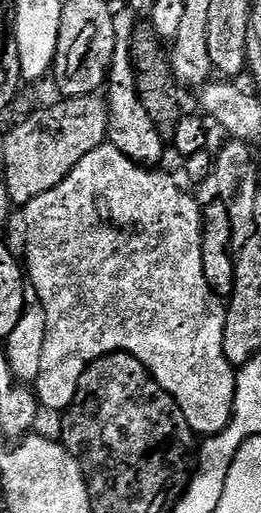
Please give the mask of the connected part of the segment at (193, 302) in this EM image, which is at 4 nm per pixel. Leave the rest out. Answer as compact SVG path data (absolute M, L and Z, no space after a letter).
M106 142L106 143L103 143L103 144L100 144L100 146L99 146L99 147L98 147L98 148L96 148L96 149L95 149L95 150L91 150L91 154L87 154L87 158L83 158L83 162L79 162L79 166L75 166L75 170L71 170L71 174L67 174L67 178L63 178L63 182L59 182L59 186L55 186L55 190L47 190L47 194L39 194L39 198L35 198L35 199L34 199L34 200L33 200L33 201L32 201L32 202L30 202L30 204L26 204L26 205L24 205L24 208L23 208L23 212L25 212L25 256L24 256L24 255L23 255L23 264L24 264L24 267L25 267L25 268L26 268L26 269L27 269L27 280L28 280L28 283L29 283L29 284L30 284L30 285L31 285L31 287L32 287L32 288L34 288L34 289L35 289L35 291L37 291L37 297L38 297L38 298L39 298L39 302L40 302L40 303L41 303L41 305L42 305L42 306L43 306L43 310L44 310L44 311L45 311L45 314L46 314L46 322L45 322L45 341L44 341L44 342L43 342L43 358L42 358L42 359L41 359L41 360L40 360L40 361L39 361L39 374L38 374L38 375L37 375L37 379L36 379L36 381L35 381L35 395L36 395L36 398L37 398L37 402L38 402L38 405L40 405L40 407L41 407L41 408L42 408L42 409L45 409L45 408L50 408L50 410L51 410L51 411L53 411L53 412L57 412L57 413L56 413L56 414L61 414L61 413L64 413L64 411L65 411L65 409L66 409L66 408L69 408L69 407L70 407L70 406L71 406L71 402L72 402L72 401L73 401L73 399L74 399L74 398L75 398L75 390L76 390L76 389L77 389L77 387L78 387L78 386L79 386L79 378L80 378L80 377L81 377L81 375L82 375L82 374L84 374L84 372L85 372L85 371L87 371L87 369L89 369L89 365L90 365L90 364L94 364L94 363L95 363L95 361L96 361L96 360L98 360L98 359L99 359L99 357L101 357L101 356L106 356L106 355L107 355L107 354L111 354L111 353L112 353L112 352L126 352L126 353L127 353L127 354L131 354L131 355L132 355L132 356L134 356L134 357L135 357L135 358L139 358L139 362L143 362L143 366L144 366L144 367L145 367L145 368L146 368L146 369L147 369L147 370L148 370L148 371L149 371L149 372L150 372L150 373L151 373L151 374L152 374L152 375L153 375L153 377L154 377L154 378L155 378L155 382L159 382L159 386L163 386L163 390L167 390L167 394L171 394L171 398L175 398L175 402L176 402L176 403L177 403L177 405L178 405L178 406L179 406L179 410L183 410L183 418L187 418L187 422L188 422L188 423L189 423L189 425L190 425L190 426L191 426L191 430L192 430L192 431L193 431L193 432L194 432L194 434L196 434L196 435L197 435L197 436L198 436L198 437L201 437L201 438L208 438L208 437L210 437L210 436L217 436L217 435L218 435L218 434L219 434L219 433L220 433L220 432L222 432L222 430L223 430L223 429L224 429L224 428L226 428L226 426L228 426L228 424L229 424L229 419L230 419L230 418L232 418L232 417L233 417L233 403L234 403L234 402L235 402L235 390L236 390L236 389L237 389L237 372L236 372L236 371L235 371L235 365L233 365L233 364L232 364L232 363L231 363L231 362L227 362L227 354L223 354L223 330L224 330L224 329L225 329L225 310L226 310L226 307L227 307L227 304L226 304L226 301L225 301L225 300L224 300L224 299L222 299L222 297L219 297L219 296L217 296L217 295L216 295L216 294L215 294L215 290L211 290L211 286L207 286L207 274L203 274L203 250L202 250L202 249L201 249L201 230L202 230L202 227L203 227L203 208L202 208L202 205L201 205L201 204L200 204L200 203L199 203L199 204L198 204L198 205L197 205L197 204L196 204L196 202L195 202L195 201L193 201L193 200L192 200L192 198L191 198L191 197L189 197L189 196L188 196L188 194L187 194L187 193L185 193L185 192L184 192L184 190L183 190L183 189L181 189L181 188L180 188L180 186L179 186L179 185L177 185L177 184L176 184L176 182L175 182L175 181L173 181L173 180L172 180L172 178L171 178L171 177L169 177L169 176L168 176L168 174L167 174L167 173L165 173L165 172L157 172L157 171L161 171L161 170L154 170L154 169L153 169L153 168L152 168L152 167L149 167L149 166L142 166L142 165L140 165L140 164L136 164L136 162L135 162L135 161L134 161L134 160L132 160L132 159L131 159L131 158L127 158L127 154L123 154L123 153L122 153L122 152L120 152L120 151L119 151L119 150L115 150L115 146L114 146L114 145L113 145L113 144L110 144L110 143L108 143L108 142Z

